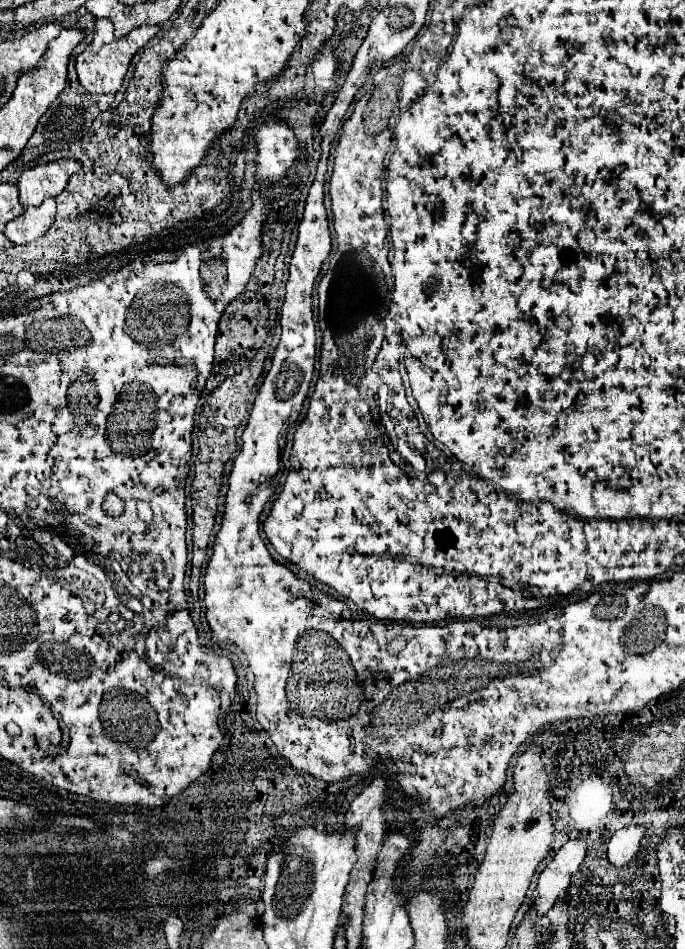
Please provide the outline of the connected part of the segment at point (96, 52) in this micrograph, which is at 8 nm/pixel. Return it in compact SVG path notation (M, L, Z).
M96 19L96 35L94 41L76 57L76 71L82 87L86 87L90 93L116 93L122 85L122 79L128 71L128 65L134 57L134 53L144 47L152 37L156 37L160 31L160 25L144 25L134 29L122 39L114 37L114 25L110 19Z

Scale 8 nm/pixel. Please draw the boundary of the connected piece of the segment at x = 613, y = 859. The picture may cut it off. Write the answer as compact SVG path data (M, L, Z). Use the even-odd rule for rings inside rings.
M628 825L628 827L618 829L608 843L610 863L620 867L620 865L628 865L632 859L636 859L642 837L644 837L644 827Z

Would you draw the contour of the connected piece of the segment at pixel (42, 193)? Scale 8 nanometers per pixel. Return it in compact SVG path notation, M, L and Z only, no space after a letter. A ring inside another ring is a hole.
M58 159L24 171L18 179L20 203L30 207L40 205L46 197L60 195L76 171L80 171L80 165L74 159Z

